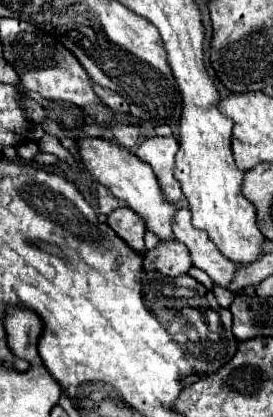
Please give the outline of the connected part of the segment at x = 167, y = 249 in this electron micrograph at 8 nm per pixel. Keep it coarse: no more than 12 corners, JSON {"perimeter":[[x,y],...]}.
{"perimeter":[[161,242],[143,258],[143,268],[181,276],[191,268],[181,242]]}

